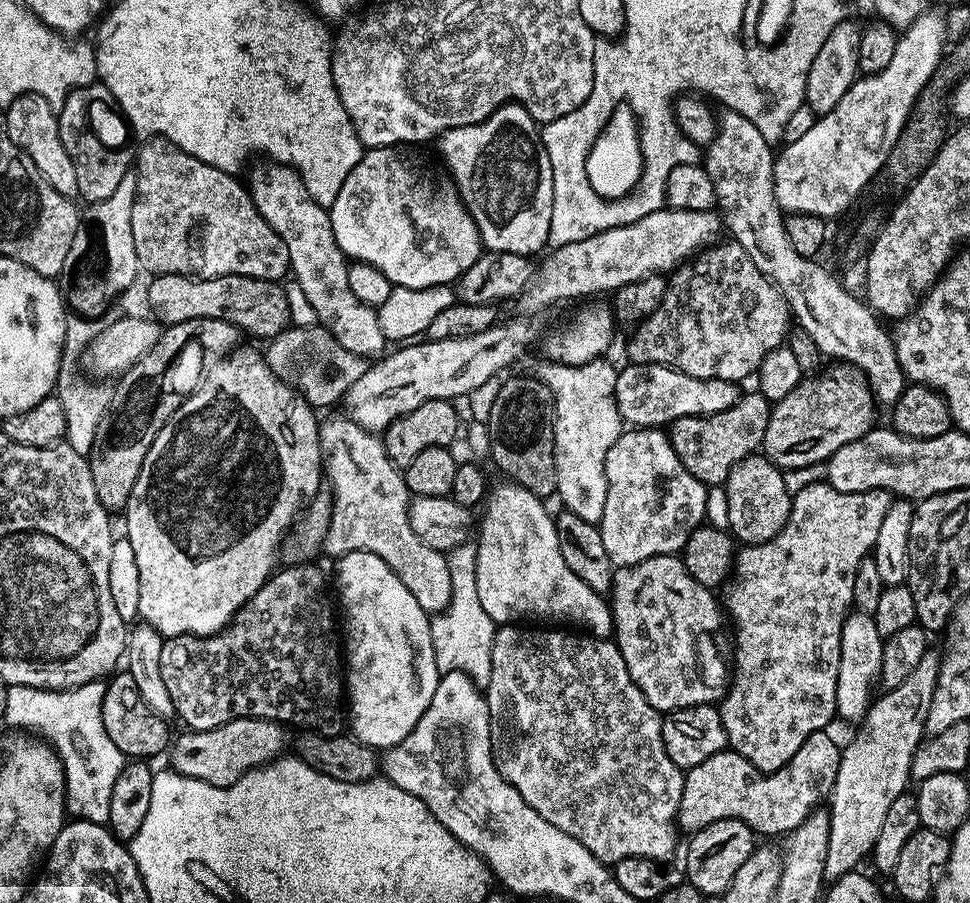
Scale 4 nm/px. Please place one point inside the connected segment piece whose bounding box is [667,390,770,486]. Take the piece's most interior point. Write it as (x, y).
(710, 446)

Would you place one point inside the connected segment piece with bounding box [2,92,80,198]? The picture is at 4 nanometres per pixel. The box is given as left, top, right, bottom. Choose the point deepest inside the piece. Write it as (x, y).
(32, 124)

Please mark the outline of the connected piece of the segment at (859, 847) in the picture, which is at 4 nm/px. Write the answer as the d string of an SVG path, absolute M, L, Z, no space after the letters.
M929 648L924 652L921 661L914 668L913 673L899 686L881 691L875 697L859 725L860 733L847 745L843 745L838 762L838 774L830 793L832 808L828 812L830 818L830 842L826 846L826 866L824 879L831 882L847 872L857 871L860 862L871 853L874 842L878 842L878 830L882 830L882 821L890 811L894 798L898 798L906 791L912 775L914 750L918 750L920 741L924 739L926 716L929 713L931 698L937 686L938 670L941 664L941 651Z

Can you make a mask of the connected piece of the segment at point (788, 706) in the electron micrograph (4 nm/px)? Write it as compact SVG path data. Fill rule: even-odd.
M827 482L810 485L810 490L804 489L802 502L800 502L800 532L788 532L784 528L776 536L770 538L764 544L749 544L737 551L734 561L734 571L727 585L728 593L722 596L722 604L726 609L726 616L732 619L736 627L736 660L734 656L734 671L730 676L728 691L724 699L719 701L718 707L722 726L728 735L728 748L736 752L742 758L746 758L760 772L776 772L810 738L810 734L823 732L829 726L831 720L837 719L836 715L836 691L838 690L838 658L842 646L842 626L844 619L853 607L852 591L854 590L854 574L858 566L864 560L869 559L872 547L878 542L878 529L882 527L882 518L886 518L886 510L890 510L894 496L893 493L881 488L871 488L865 492L839 492L834 494L834 489Z

